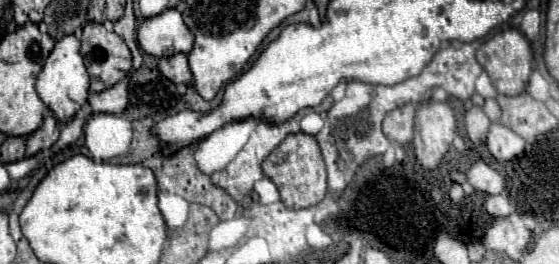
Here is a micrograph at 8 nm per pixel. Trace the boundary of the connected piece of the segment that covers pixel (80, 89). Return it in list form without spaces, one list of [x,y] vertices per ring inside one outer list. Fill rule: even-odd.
[[[67,35],[65,39],[61,39],[61,43],[55,43],[55,49],[51,51],[49,59],[45,61],[41,75],[37,77],[37,95],[51,109],[51,113],[59,125],[65,125],[67,121],[71,121],[75,117],[75,113],[87,103],[89,75],[85,71],[85,63],[81,59],[79,47],[81,45],[75,35]]]

